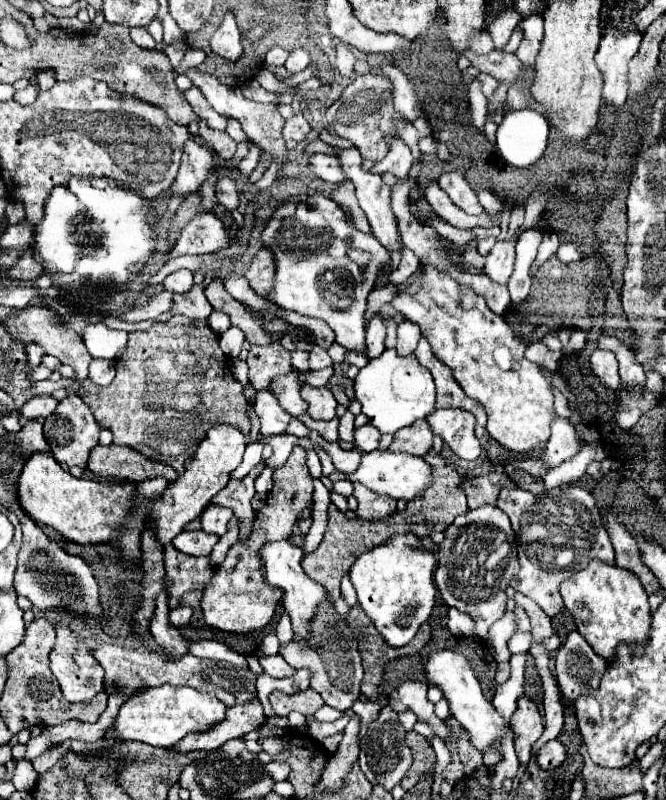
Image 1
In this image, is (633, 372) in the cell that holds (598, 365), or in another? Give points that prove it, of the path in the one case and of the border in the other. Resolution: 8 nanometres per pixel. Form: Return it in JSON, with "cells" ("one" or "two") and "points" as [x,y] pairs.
{"cells":"two","points":[[598,348],[601,348],[602,350],[612,351],[616,355],[618,361],[618,372],[620,375],[620,382],[622,385]]}

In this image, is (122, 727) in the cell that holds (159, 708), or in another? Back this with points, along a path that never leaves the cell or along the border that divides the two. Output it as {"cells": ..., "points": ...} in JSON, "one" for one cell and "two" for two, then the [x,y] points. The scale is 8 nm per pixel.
{"cells":"one","points":[[139,724]]}

